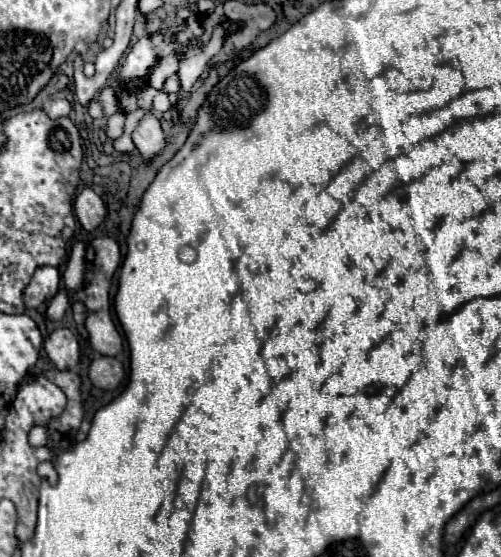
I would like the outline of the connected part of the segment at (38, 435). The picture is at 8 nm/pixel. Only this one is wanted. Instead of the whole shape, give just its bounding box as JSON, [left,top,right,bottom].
[30,426,48,446]

